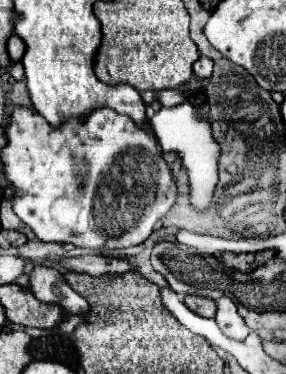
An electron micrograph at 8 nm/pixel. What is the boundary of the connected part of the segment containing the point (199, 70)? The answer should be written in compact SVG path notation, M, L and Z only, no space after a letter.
M200 56L196 62L194 62L194 74L196 78L204 80L204 78L210 78L212 76L212 60L208 56Z

